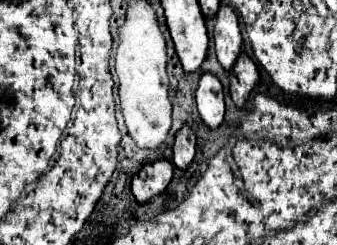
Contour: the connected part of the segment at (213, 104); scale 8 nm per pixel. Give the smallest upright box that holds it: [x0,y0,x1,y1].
[196,73,226,129]

